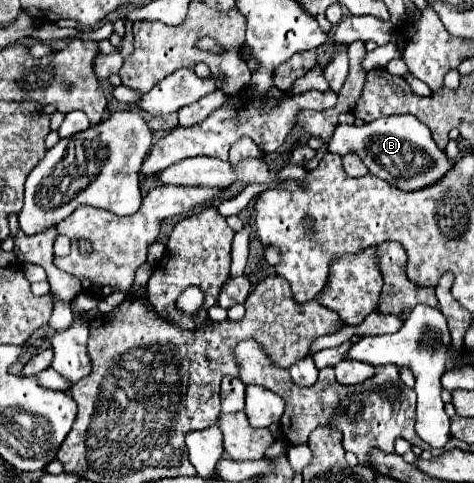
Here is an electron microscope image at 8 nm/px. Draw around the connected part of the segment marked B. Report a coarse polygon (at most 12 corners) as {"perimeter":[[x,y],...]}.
{"perimeter":[[413,116],[339,124],[327,152],[357,154],[405,192],[451,170]]}

